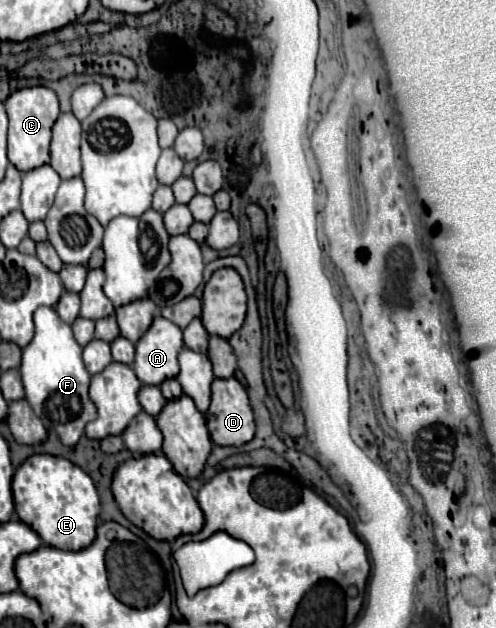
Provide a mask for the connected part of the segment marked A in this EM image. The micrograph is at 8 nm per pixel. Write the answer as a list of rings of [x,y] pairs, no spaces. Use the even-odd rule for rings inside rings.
[[[156,315],[150,329],[146,331],[146,335],[136,345],[136,361],[134,361],[136,377],[144,385],[162,385],[162,381],[176,377],[178,375],[178,353],[182,349],[184,349],[182,329],[178,325],[174,325],[170,319]]]

